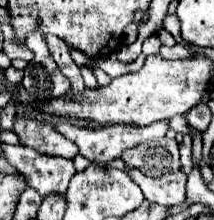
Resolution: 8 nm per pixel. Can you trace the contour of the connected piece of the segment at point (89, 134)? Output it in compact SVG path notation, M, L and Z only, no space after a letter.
M59 122L53 126L59 134L63 134L67 140L75 142L79 146L79 154L85 156L87 160L95 160L99 164L109 164L111 160L117 160L121 158L121 154L127 150L127 148L135 148L147 140L153 140L153 138L163 138L165 132L169 130L167 122L155 122L155 124L149 124L145 128L135 128L135 126L123 126L123 124L117 124L117 126L101 126L101 128L89 128L89 126L75 126L71 122Z

